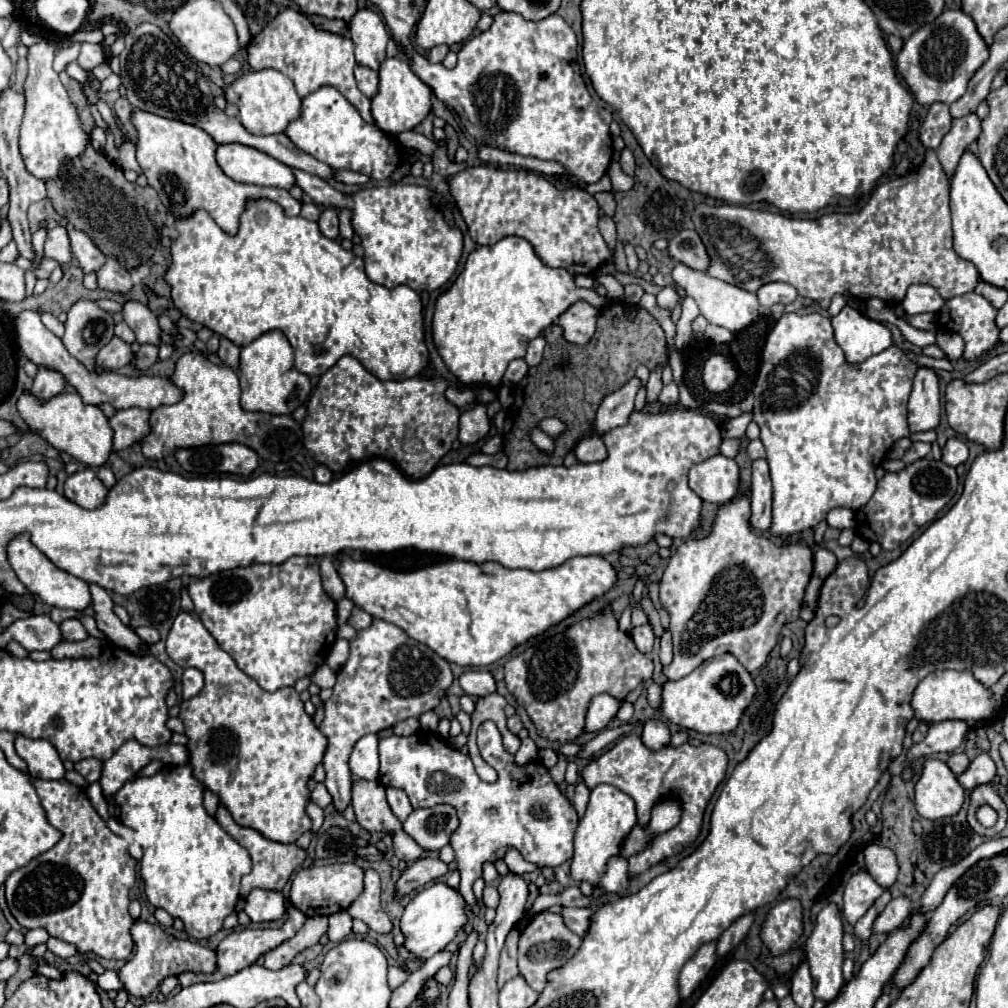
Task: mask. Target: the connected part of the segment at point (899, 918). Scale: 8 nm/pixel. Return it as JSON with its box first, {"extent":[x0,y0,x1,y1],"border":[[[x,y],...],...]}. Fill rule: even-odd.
{"extent":[874,896,912,934],"border":[[[904,896],[892,898],[892,902],[876,918],[876,922],[874,922],[874,934],[898,930],[906,922],[906,918],[910,916],[910,910],[912,910],[912,900],[910,898],[904,898]]]}

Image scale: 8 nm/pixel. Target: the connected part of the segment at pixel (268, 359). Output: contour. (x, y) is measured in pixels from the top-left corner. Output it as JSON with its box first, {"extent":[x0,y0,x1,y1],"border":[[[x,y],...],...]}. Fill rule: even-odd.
{"extent":[238,330,312,414],"border":[[[272,330],[256,338],[240,350],[238,378],[242,386],[242,408],[268,414],[292,414],[298,406],[306,404],[312,392],[310,378],[294,368],[294,354],[288,338],[280,330]]]}

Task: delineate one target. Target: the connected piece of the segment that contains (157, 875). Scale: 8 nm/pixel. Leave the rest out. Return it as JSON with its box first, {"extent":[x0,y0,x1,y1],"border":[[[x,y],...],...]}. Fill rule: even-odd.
{"extent":[114,766,252,940],"border":[[[162,766],[154,776],[130,778],[114,794],[114,800],[122,810],[122,824],[136,832],[136,838],[144,850],[140,860],[140,876],[144,880],[144,890],[150,904],[164,908],[174,918],[180,918],[188,936],[196,940],[210,938],[222,928],[224,918],[234,912],[234,906],[240,898],[240,878],[252,870],[250,854],[204,810],[202,794],[204,788],[192,776],[190,766]]]}

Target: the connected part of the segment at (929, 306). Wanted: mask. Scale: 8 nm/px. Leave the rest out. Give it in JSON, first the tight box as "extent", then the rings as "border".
{"extent":[902,284,944,316],"border":[[[914,284],[908,288],[908,294],[902,302],[902,308],[908,316],[924,314],[924,312],[938,312],[944,306],[944,298],[938,294],[934,286],[928,284]]]}

